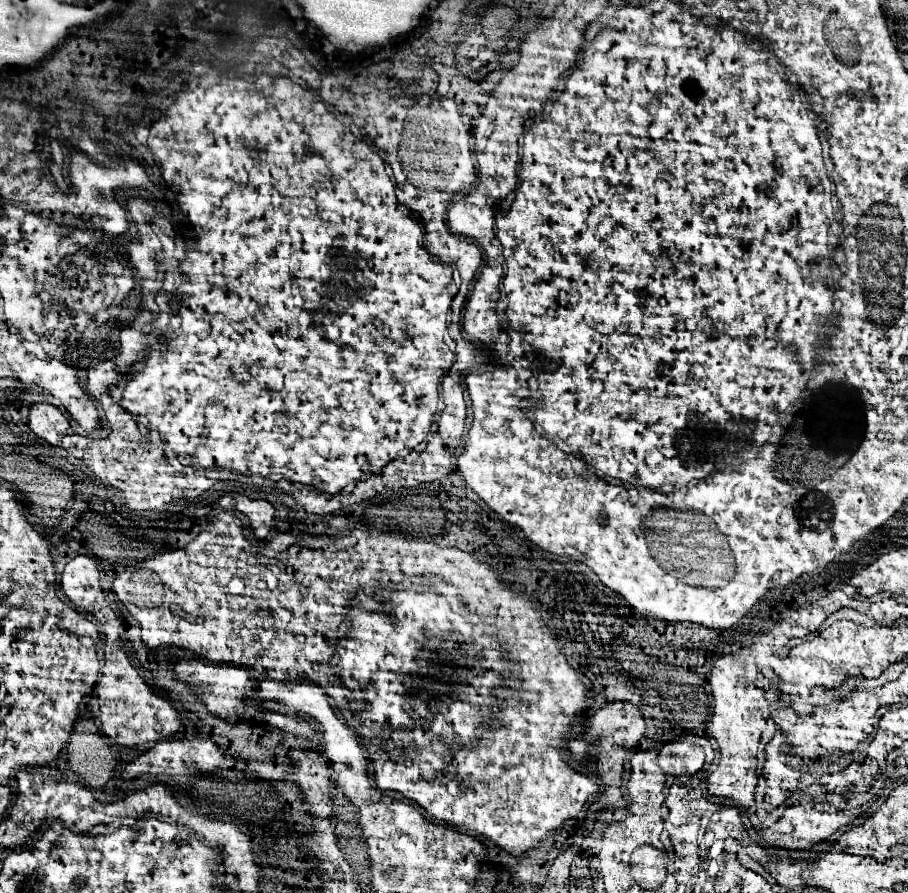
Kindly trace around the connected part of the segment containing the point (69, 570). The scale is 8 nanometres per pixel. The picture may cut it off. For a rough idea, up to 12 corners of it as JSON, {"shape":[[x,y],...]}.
{"shape":[[73,557],[61,589],[81,611],[113,619],[99,587],[99,565]]}

